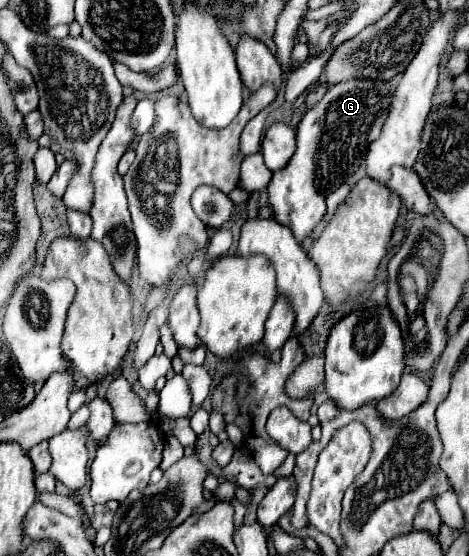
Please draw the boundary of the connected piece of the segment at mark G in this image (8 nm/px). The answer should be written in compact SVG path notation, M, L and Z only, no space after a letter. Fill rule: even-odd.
M346 80L346 82L330 86L326 96L302 116L302 122L298 124L298 130L296 130L298 148L296 148L294 156L290 158L290 162L282 170L274 172L274 176L268 184L268 204L272 208L274 220L288 226L294 232L298 242L304 242L312 234L316 224L324 218L326 196L332 190L336 190L350 174L354 174L358 164L366 158L370 142L374 142L374 138L378 138L382 124L384 124L384 118L388 116L390 96L392 96L392 92L388 90L386 82Z

